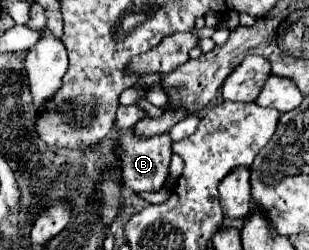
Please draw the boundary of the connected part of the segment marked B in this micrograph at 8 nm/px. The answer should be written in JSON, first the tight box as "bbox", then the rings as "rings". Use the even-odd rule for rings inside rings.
{"bbox":[116,106,172,194],"rings":[[[120,106],[116,114],[116,124],[120,126],[122,134],[118,136],[118,146],[120,146],[120,168],[122,168],[122,182],[126,188],[134,190],[136,194],[142,192],[158,192],[166,178],[168,178],[168,166],[170,166],[170,156],[172,156],[172,140],[168,134],[152,136],[152,138],[138,138],[132,136],[132,126],[144,118],[144,112],[138,106]]]}

